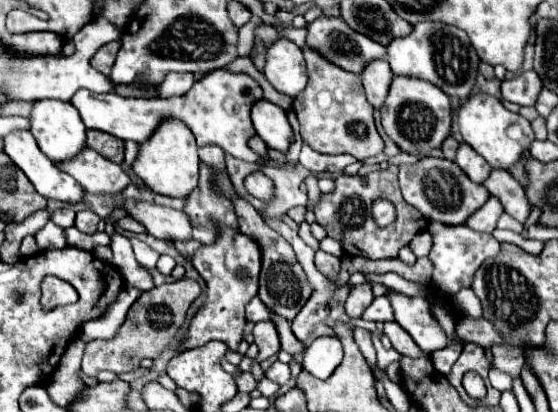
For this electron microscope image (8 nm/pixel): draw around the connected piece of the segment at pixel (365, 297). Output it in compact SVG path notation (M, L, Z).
M370 284L352 286L352 292L350 292L348 302L346 302L346 312L350 314L350 318L360 318L372 300L374 300L374 294L372 294Z

